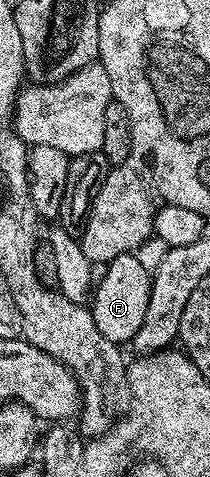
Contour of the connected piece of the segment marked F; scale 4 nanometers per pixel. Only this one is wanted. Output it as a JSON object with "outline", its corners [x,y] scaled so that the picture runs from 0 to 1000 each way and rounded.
{"outline":[[[638,528],[552,537],[552,545],[495,558],[438,608],[438,656],[457,671],[457,688],[476,688],[481,700],[514,713],[567,721],[633,719],[648,696],[667,696],[667,679],[686,679],[719,581],[724,574],[686,566]]]}

